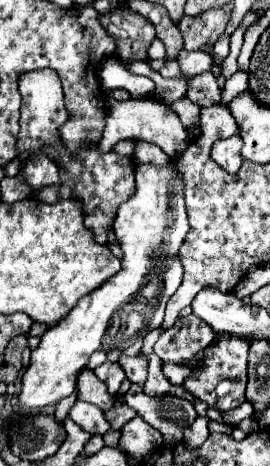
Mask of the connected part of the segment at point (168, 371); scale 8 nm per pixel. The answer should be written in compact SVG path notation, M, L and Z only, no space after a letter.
M164 363L162 366L165 377L172 384L182 385L184 379L193 373L194 368L190 366L180 366L172 363Z

